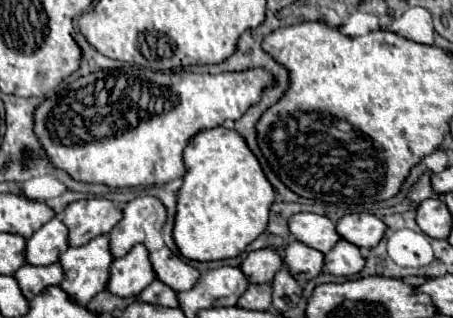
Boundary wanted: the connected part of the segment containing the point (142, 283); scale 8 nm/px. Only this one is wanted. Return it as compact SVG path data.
M136 245L128 255L112 263L106 289L118 297L136 297L154 281L156 275L152 275L152 263L148 263L148 247Z

